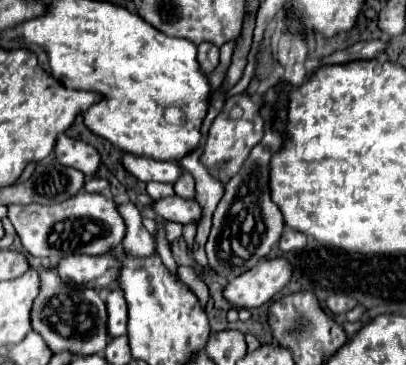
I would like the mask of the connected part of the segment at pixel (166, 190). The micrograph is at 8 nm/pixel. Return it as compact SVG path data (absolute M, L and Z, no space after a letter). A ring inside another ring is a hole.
M148 182L148 184L146 184L146 190L148 190L148 194L150 194L152 200L156 200L156 198L166 198L166 196L174 194L174 186L162 184L162 182Z

